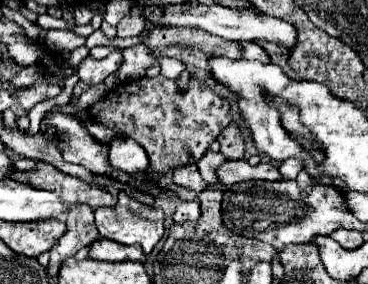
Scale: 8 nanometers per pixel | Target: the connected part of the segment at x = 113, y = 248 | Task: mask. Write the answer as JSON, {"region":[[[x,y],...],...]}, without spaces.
{"region":[[[107,238],[95,240],[89,246],[89,258],[93,260],[105,260],[105,262],[123,262],[123,260],[139,260],[145,262],[145,254],[141,246],[125,246],[121,242],[113,242]]]}

